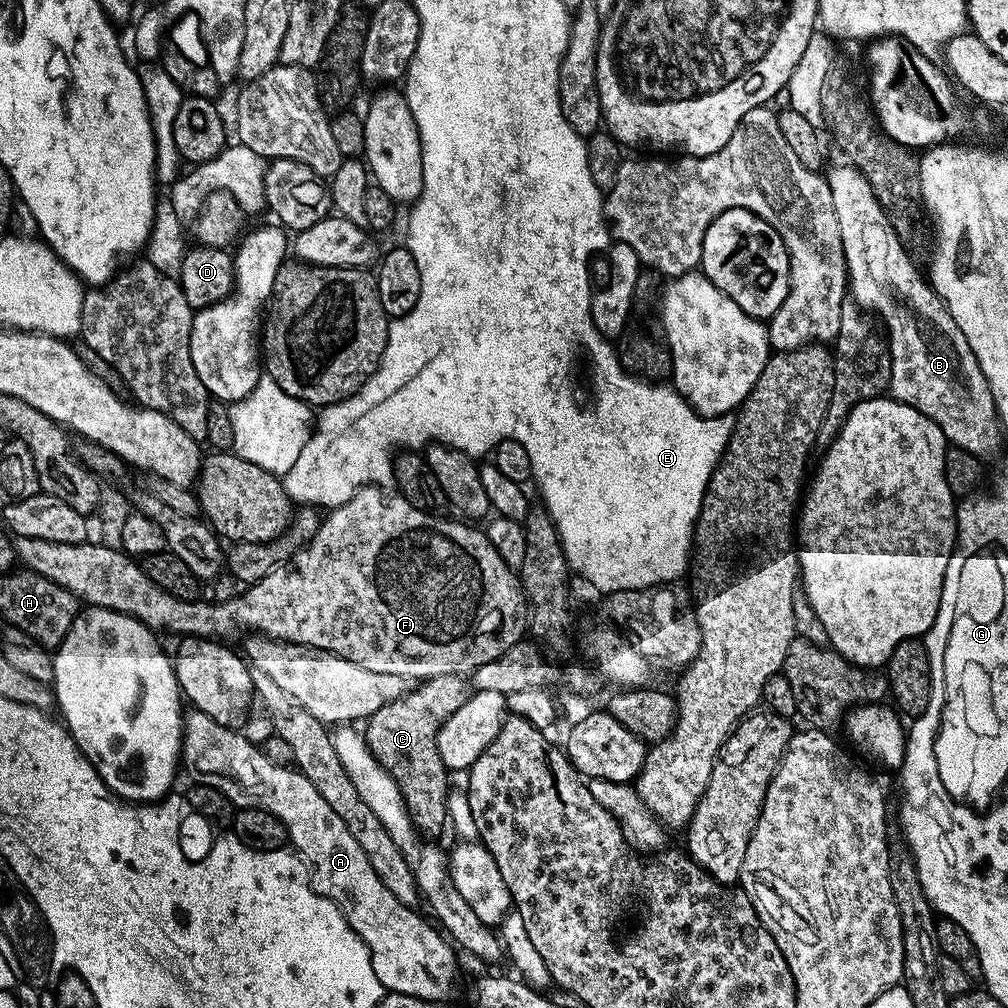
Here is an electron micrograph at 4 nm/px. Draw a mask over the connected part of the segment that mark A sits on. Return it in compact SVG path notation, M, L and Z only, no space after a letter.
M195 710L189 711L184 718L184 738L181 748L181 759L183 767L186 766L192 780L195 783L214 786L220 792L223 792L231 798L232 804L237 808L261 808L270 814L274 814L274 818L278 818L278 822L282 822L286 833L286 840L289 845L302 857L312 882L312 889L319 894L325 896L328 900L332 900L340 907L340 913L346 918L346 922L358 934L358 938L362 938L362 942L368 947L368 953L372 959L374 966L374 974L378 974L378 982L382 982L382 986L388 992L397 992L398 994L406 994L407 996L417 996L423 1000L439 1000L447 1001L446 998L452 992L452 983L456 980L456 954L457 949L454 947L452 940L444 935L435 923L427 924L422 917L415 911L415 907L398 902L398 898L394 898L394 894L390 894L390 890L386 890L386 886L382 882L382 878L378 878L378 874L374 874L374 866L370 866L370 858L366 858L366 850L362 850L362 846L358 846L358 842L354 842L354 834L350 834L350 830L346 830L346 822L342 822L342 818L338 818L338 814L334 814L334 809L328 805L326 798L322 798L322 794L318 794L318 790L314 790L314 782L310 782L310 778L306 778L295 767L289 766L283 768L274 762L270 762L270 758L266 758L263 747L251 742L244 736L243 731L227 728L226 726L218 726L218 722L214 722L214 718L210 718L210 714L202 714Z

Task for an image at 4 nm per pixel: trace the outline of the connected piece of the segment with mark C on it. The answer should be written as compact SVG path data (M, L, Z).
M463 675L433 676L417 686L409 687L408 693L394 702L386 702L382 710L368 717L363 738L374 758L390 774L401 791L405 806L412 816L413 826L424 838L438 838L449 827L447 798L450 791L449 773L438 754L436 735L462 702L470 695L470 684Z

